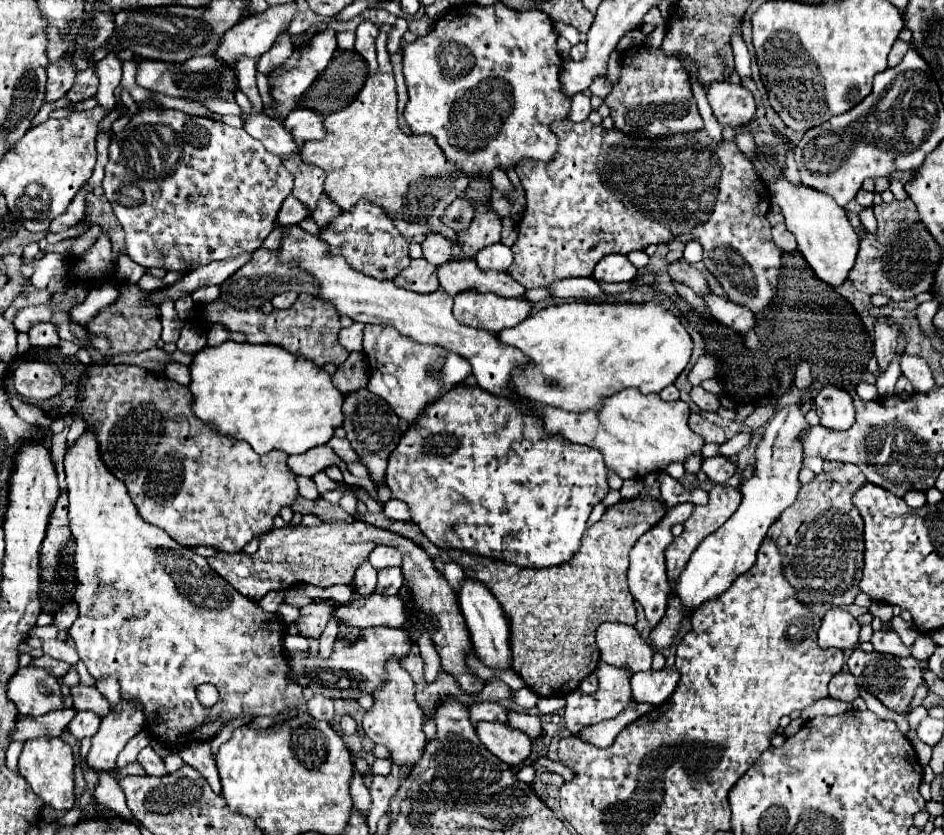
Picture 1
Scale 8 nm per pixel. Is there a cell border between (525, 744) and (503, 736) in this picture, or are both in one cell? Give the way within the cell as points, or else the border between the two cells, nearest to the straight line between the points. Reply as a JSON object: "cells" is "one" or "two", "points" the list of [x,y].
{"cells":"one","points":[[514,744]]}

